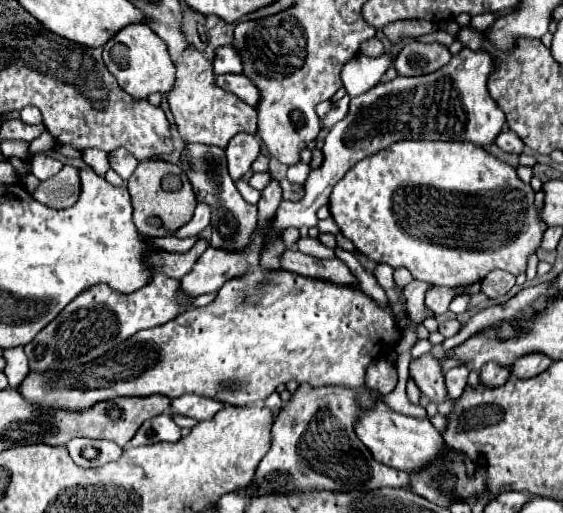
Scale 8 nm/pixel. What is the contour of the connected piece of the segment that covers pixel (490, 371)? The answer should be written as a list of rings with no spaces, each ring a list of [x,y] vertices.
[[[487,363],[479,373],[481,383],[485,387],[501,387],[509,379],[509,375],[511,375],[511,371],[507,367],[501,367],[495,363]]]

